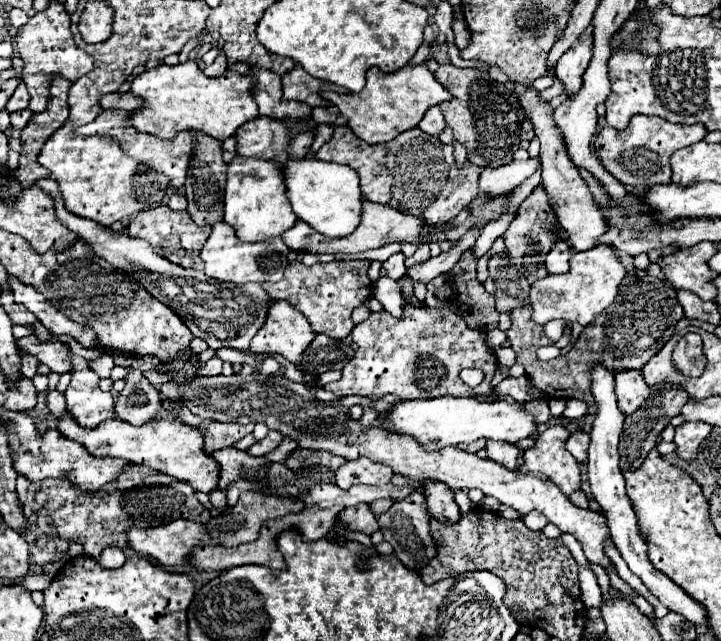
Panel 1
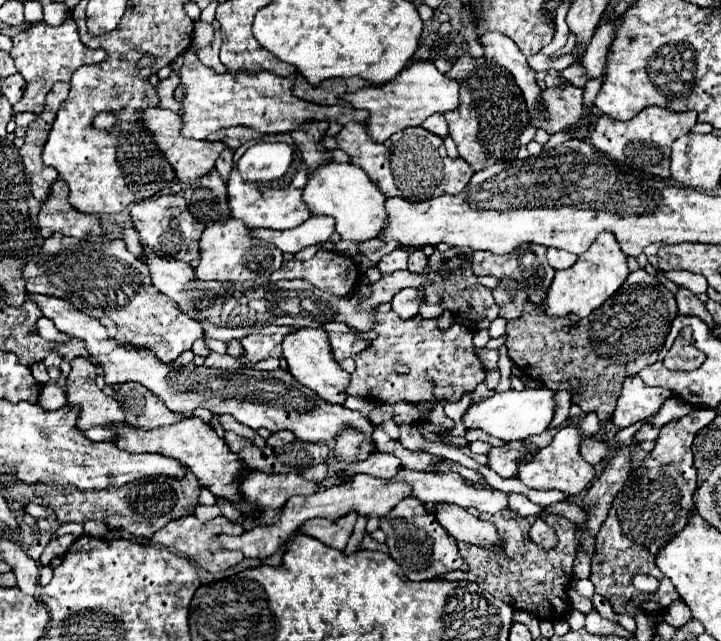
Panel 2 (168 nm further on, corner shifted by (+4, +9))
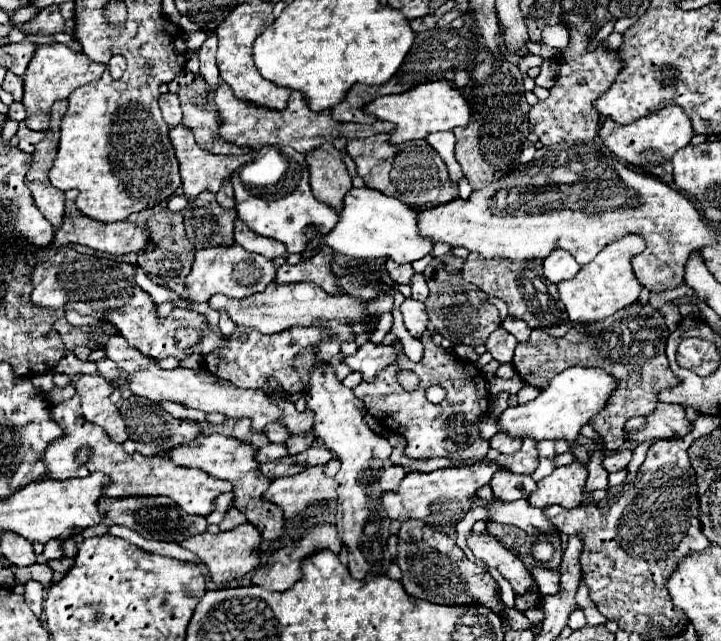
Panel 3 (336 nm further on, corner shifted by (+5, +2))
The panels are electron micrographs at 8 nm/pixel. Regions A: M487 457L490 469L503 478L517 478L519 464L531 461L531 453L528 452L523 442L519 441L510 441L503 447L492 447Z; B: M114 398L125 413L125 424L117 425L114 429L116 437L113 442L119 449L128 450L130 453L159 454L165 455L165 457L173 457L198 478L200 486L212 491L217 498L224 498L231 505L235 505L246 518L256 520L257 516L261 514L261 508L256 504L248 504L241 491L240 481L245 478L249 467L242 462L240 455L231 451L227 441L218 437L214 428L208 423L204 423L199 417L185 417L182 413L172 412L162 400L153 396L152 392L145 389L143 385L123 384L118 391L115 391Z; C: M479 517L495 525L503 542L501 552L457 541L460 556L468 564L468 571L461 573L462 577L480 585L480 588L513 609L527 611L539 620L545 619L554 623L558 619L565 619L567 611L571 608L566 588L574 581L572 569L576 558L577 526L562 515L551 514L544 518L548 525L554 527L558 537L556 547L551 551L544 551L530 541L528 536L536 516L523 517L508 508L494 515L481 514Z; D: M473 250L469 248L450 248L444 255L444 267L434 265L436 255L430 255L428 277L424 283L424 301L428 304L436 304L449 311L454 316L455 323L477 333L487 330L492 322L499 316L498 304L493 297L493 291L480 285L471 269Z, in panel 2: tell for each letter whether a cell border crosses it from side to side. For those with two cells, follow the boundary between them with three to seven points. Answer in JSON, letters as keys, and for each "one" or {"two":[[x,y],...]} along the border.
{"A":"one","B":{"two":[[185,419],[179,420],[174,424],[162,425],[151,429],[130,427],[124,424]]},"C":"one","D":"one"}

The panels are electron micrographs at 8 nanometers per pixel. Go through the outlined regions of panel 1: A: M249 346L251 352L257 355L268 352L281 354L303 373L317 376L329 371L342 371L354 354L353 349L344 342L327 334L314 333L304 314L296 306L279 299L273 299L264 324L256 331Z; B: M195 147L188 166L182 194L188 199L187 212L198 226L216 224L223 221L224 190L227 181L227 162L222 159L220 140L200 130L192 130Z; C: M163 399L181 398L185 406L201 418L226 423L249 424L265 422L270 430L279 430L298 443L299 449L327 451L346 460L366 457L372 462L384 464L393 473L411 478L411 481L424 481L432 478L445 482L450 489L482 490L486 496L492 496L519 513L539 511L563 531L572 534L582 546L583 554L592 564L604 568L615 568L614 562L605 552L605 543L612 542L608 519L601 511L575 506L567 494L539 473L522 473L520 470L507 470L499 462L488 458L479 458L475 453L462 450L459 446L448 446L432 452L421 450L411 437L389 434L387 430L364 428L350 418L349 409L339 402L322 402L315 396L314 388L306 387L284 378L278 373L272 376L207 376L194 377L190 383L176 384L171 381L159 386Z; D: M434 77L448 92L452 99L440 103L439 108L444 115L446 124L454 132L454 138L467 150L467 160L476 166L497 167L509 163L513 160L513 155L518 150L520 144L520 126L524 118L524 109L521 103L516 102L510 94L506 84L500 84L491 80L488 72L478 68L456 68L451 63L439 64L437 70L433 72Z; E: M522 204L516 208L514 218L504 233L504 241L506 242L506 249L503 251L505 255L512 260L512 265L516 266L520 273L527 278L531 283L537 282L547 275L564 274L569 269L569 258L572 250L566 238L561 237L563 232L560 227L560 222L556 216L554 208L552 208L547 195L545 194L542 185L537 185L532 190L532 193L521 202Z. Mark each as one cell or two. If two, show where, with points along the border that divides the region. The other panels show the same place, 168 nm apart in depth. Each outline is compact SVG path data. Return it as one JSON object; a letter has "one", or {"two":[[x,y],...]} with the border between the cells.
{"A":{"two":[[316,333],[300,354],[299,367]]},"B":"one","C":"one","D":"one","E":{"two":[[561,237],[551,245],[545,255],[544,268],[548,274]]}}

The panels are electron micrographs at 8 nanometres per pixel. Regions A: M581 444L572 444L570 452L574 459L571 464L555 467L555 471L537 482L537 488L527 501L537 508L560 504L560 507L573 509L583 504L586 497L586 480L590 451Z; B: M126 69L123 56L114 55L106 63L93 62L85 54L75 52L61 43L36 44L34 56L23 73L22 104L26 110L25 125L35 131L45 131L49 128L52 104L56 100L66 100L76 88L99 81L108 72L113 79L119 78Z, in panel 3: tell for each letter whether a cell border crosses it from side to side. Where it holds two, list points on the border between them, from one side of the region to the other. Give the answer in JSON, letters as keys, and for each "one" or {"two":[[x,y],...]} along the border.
{"A":"one","B":"one"}

